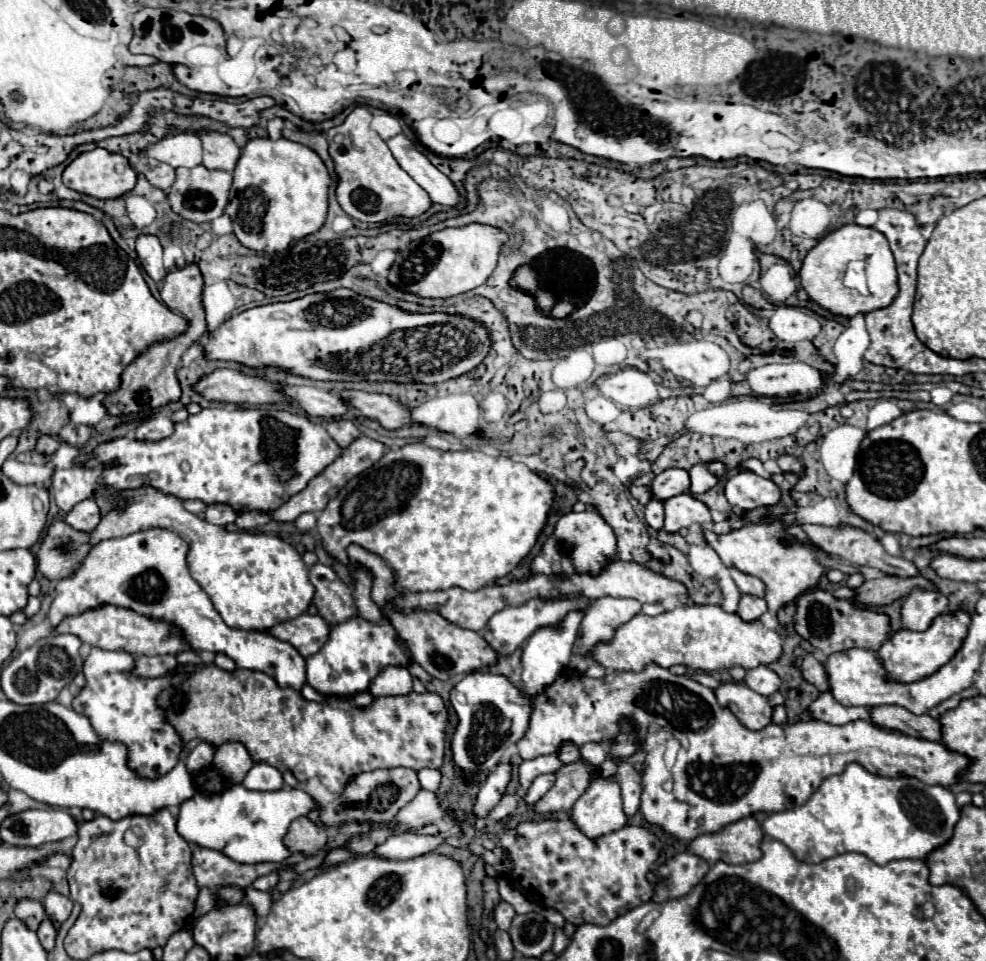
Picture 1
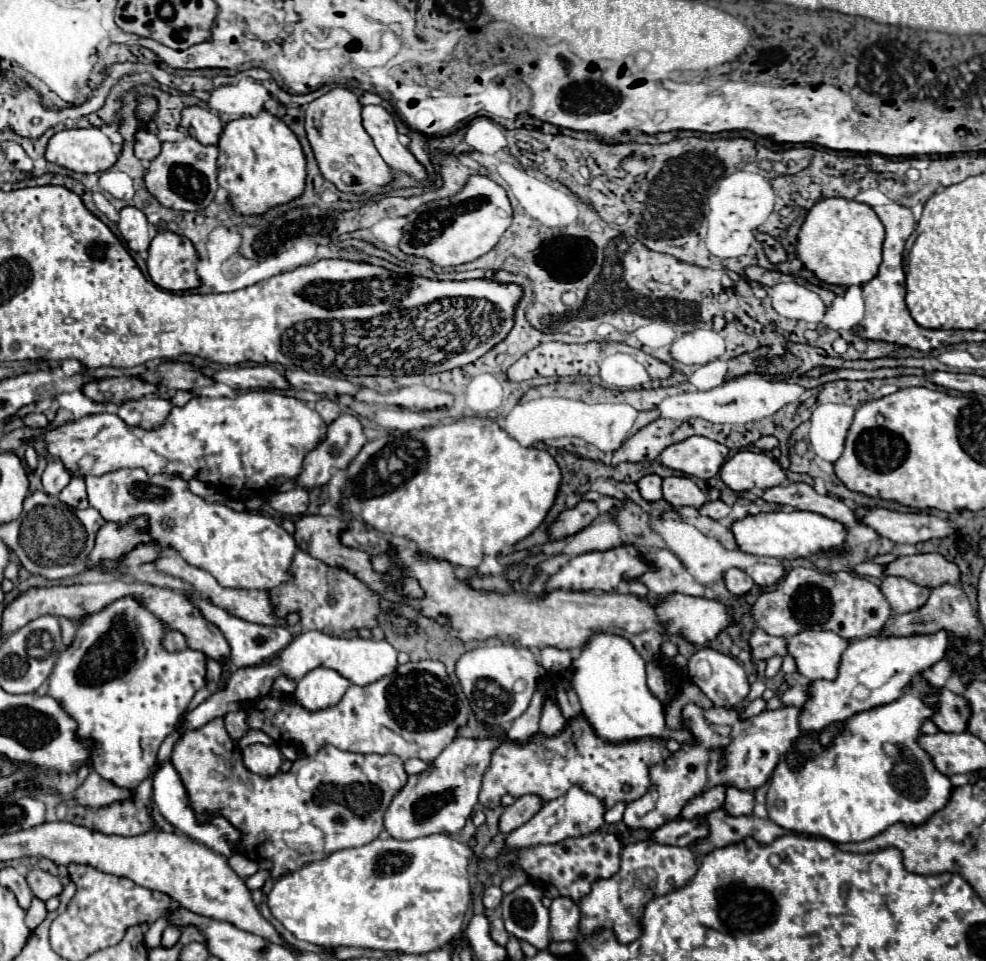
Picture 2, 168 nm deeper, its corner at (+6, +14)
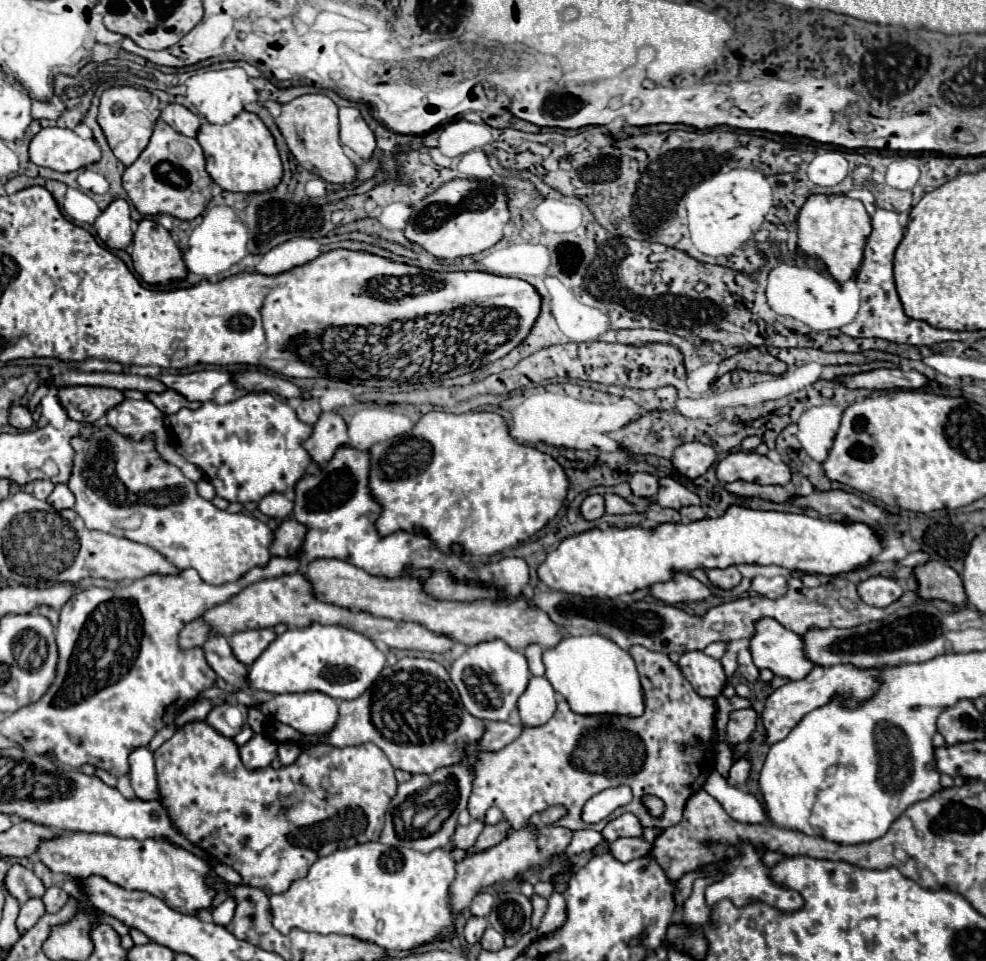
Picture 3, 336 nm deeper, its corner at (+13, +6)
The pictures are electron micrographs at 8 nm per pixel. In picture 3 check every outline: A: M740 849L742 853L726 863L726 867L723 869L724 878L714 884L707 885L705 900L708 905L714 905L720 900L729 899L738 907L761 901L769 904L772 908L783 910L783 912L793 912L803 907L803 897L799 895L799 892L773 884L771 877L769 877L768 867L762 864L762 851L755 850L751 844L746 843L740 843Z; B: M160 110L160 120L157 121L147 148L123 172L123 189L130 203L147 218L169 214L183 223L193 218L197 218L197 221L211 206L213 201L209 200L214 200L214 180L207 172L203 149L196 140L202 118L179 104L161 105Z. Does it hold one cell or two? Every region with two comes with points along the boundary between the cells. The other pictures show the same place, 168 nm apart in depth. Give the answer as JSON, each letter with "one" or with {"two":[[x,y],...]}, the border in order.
{"A":"one","B":{"two":[[160,119],[183,135],[195,138]]}}

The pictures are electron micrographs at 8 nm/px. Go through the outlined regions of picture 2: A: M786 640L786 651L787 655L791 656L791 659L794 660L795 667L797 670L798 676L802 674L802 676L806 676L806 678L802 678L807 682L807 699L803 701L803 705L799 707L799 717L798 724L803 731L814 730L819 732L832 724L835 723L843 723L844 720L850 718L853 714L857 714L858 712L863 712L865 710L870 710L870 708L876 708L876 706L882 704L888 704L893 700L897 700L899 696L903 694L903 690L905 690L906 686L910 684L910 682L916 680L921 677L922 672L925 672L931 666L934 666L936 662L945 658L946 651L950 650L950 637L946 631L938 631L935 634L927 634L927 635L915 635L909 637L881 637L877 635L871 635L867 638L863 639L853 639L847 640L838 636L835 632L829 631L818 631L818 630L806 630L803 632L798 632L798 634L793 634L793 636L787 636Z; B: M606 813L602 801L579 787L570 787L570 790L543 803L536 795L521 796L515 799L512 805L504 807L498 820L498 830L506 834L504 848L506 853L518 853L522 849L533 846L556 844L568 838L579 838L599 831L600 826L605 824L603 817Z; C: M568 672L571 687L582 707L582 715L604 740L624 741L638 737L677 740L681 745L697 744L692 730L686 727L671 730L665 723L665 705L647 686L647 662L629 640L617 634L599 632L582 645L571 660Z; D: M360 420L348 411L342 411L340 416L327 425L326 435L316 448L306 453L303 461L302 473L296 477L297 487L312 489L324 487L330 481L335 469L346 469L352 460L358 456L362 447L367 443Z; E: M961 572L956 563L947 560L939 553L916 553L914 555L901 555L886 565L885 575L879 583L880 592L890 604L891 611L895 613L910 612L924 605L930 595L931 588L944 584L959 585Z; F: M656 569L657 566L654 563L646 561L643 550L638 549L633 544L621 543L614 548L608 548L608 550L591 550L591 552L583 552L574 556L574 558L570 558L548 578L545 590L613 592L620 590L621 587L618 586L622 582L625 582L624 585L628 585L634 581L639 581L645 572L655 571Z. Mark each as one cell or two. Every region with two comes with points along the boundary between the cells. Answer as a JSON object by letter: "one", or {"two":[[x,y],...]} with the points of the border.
{"A":{"two":[[849,640],[838,660],[837,673],[834,677],[832,679],[813,679],[807,682]]},"B":{"two":[[543,803],[524,823],[506,834]]},"C":"one","D":"one","E":{"two":[[885,575],[900,575],[930,589]]},"F":"one"}

